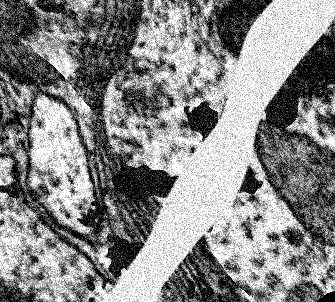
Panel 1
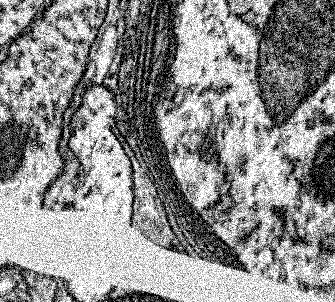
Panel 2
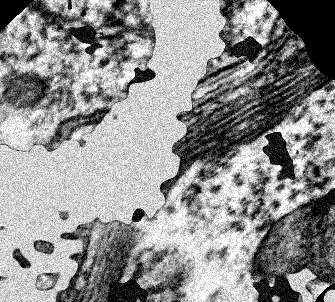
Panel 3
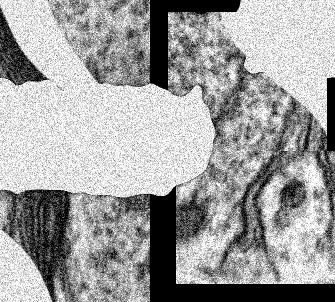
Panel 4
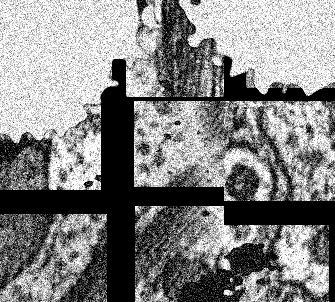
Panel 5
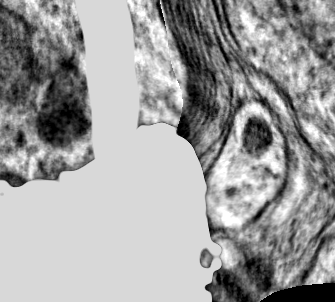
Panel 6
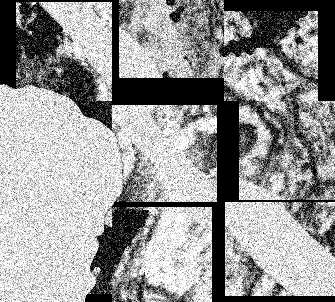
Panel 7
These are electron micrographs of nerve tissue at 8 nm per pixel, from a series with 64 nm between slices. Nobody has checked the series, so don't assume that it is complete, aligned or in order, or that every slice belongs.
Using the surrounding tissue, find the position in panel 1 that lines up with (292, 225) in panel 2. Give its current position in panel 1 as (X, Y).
(190, 1)

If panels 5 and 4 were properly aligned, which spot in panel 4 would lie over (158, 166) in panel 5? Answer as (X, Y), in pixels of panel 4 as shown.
(83, 36)

